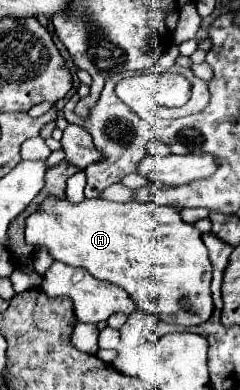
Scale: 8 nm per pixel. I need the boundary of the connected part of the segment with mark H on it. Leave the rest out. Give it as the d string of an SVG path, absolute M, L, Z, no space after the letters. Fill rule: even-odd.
M94 198L94 200L82 200L80 204L72 204L68 200L46 200L38 212L30 214L26 218L26 242L32 244L32 246L38 246L38 248L48 248L48 252L52 254L54 260L60 260L64 264L70 264L70 266L80 266L80 268L86 268L96 280L106 280L106 282L112 282L120 288L124 288L130 298L136 302L138 310L144 310L148 314L154 314L156 318L160 318L162 322L170 322L170 324L182 324L182 326L196 326L196 324L202 324L206 322L210 316L212 316L212 292L210 292L210 280L212 280L212 264L208 260L208 250L202 242L202 234L192 226L192 224L186 224L178 210L174 208L164 208L160 204L152 204L152 202L126 202L126 204L120 204L120 202L108 202L108 200L100 200L100 198Z

